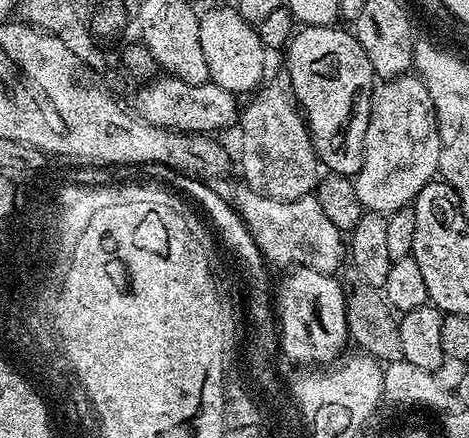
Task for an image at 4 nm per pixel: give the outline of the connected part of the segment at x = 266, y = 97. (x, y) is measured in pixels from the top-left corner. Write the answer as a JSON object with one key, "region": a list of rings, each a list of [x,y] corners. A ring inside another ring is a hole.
{"region":[[[279,74],[272,78],[271,84],[270,80],[264,83],[251,98],[237,121],[237,128],[243,131],[243,149],[239,156],[237,152],[237,164],[243,167],[242,183],[261,196],[278,200],[312,195],[319,187],[321,165],[307,121],[291,91],[291,80]]]}

